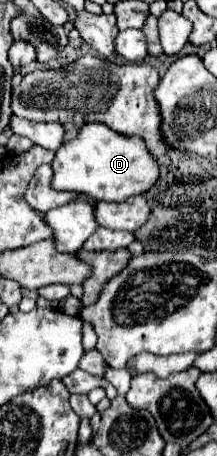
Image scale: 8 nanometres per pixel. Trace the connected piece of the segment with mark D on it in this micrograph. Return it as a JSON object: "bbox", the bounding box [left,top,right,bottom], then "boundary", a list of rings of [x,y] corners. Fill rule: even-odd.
{"bbox":[52,123,160,203],"boundary":[[[86,123],[74,139],[64,143],[54,155],[52,169],[54,189],[78,191],[92,201],[122,203],[128,197],[148,191],[160,179],[160,165],[140,137],[116,133],[102,123]]]}

